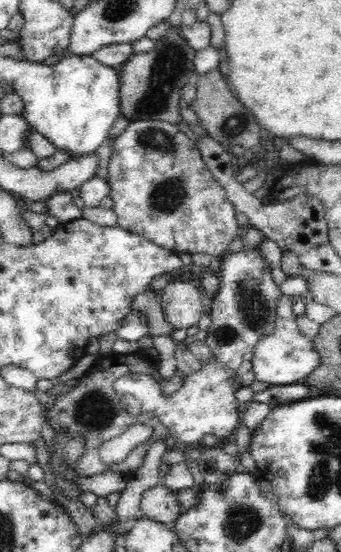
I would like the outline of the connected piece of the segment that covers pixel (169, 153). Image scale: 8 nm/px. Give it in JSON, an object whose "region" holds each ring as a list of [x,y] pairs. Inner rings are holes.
{"region":[[[138,119],[130,122],[126,130],[115,139],[114,149],[110,156],[108,164],[108,183],[110,184],[109,196],[114,202],[112,209],[117,217],[117,225],[126,228],[126,231],[132,231],[136,235],[142,235],[149,239],[152,243],[158,244],[160,247],[173,250],[176,253],[208,253],[208,255],[222,255],[226,253],[228,245],[232,243],[232,239],[236,237],[236,233],[240,231],[240,226],[236,220],[236,207],[226,195],[226,190],[213,178],[210,170],[206,167],[204,160],[201,158],[201,152],[197,150],[194,142],[190,140],[184,133],[180,133],[176,125],[166,120],[158,119]]]}

